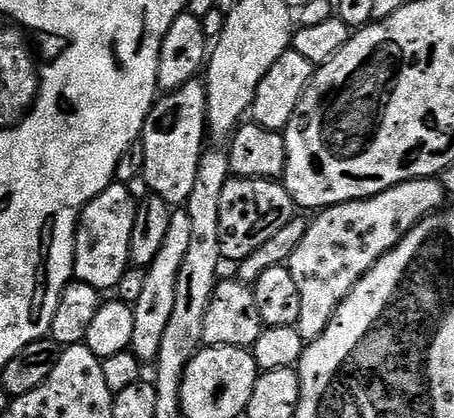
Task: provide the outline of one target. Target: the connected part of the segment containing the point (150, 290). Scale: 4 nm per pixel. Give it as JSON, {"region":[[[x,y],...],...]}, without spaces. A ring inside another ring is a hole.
{"region":[[[187,210],[173,211],[168,233],[162,242],[162,250],[158,250],[158,258],[154,258],[154,262],[148,265],[142,294],[132,309],[134,338],[130,350],[141,362],[155,361],[158,346],[162,346],[162,333],[166,331],[170,314],[174,310],[174,286],[178,286],[178,270],[182,270],[182,261],[186,259],[186,249],[190,247],[193,234]]]}

